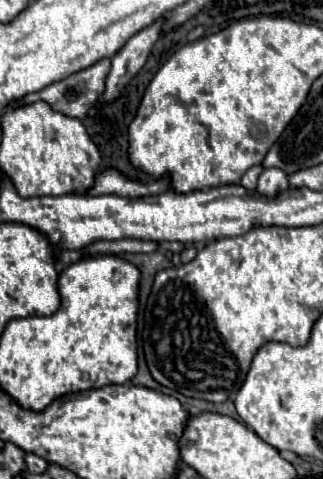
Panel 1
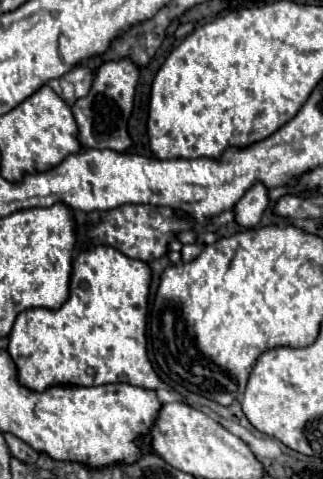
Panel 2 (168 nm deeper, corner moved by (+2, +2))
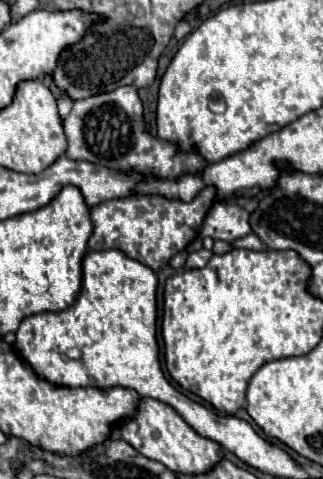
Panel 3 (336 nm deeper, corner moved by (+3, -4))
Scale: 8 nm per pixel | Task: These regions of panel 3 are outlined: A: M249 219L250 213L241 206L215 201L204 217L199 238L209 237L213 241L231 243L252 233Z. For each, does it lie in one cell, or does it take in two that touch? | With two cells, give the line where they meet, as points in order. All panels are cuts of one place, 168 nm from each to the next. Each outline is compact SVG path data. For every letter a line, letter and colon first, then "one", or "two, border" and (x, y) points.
A: one

